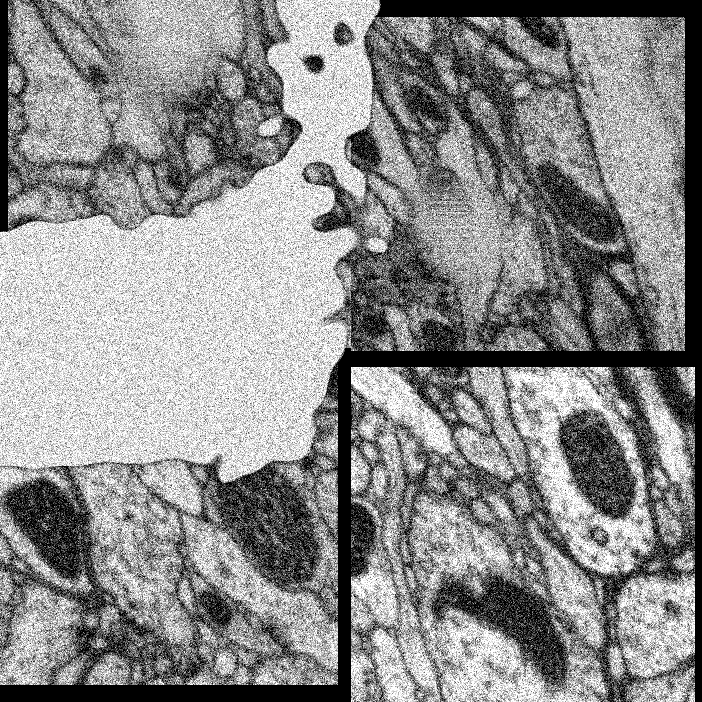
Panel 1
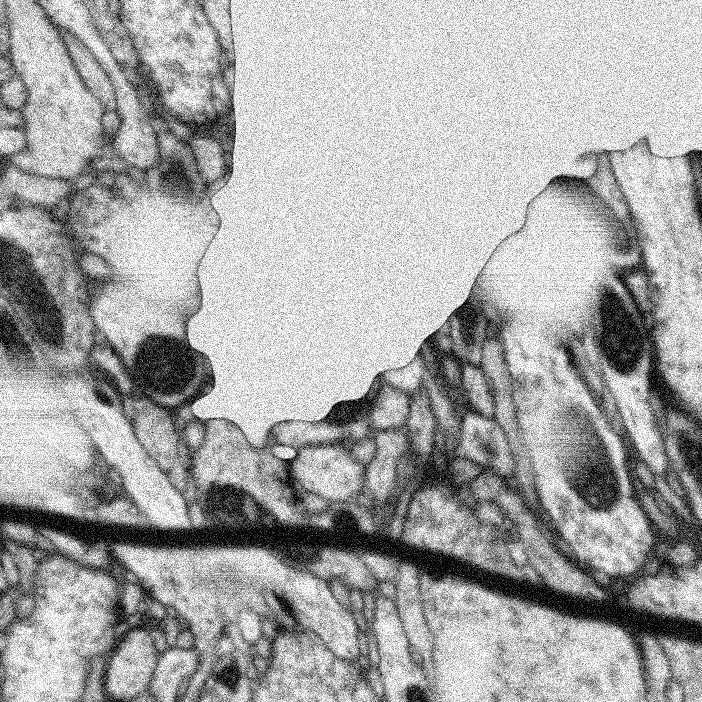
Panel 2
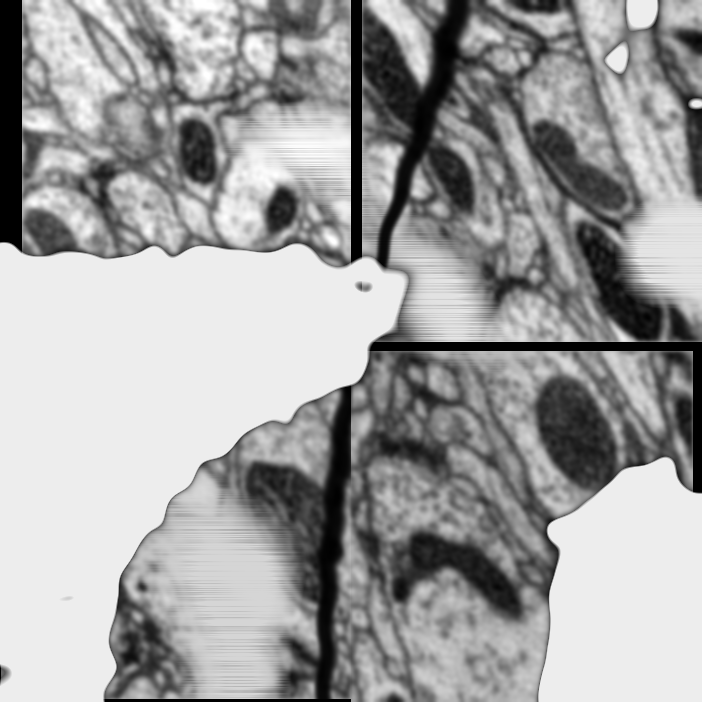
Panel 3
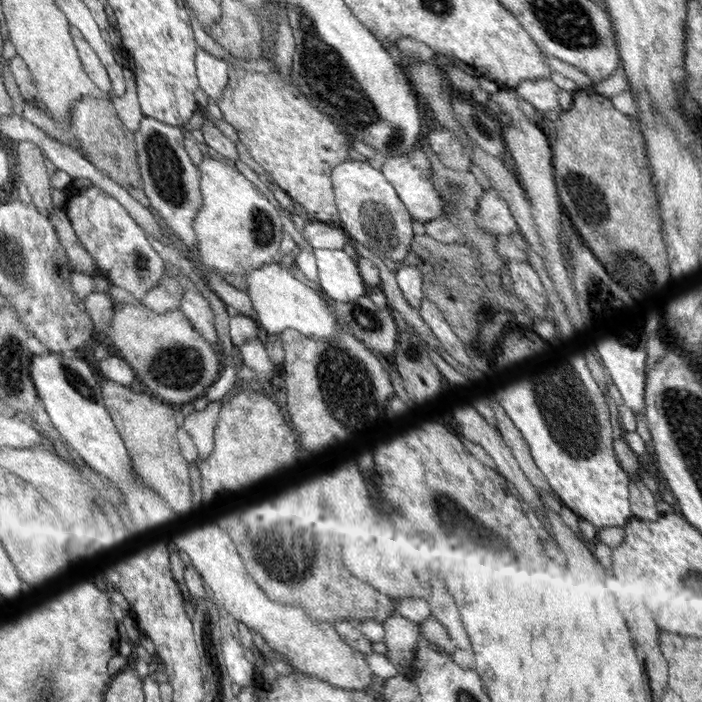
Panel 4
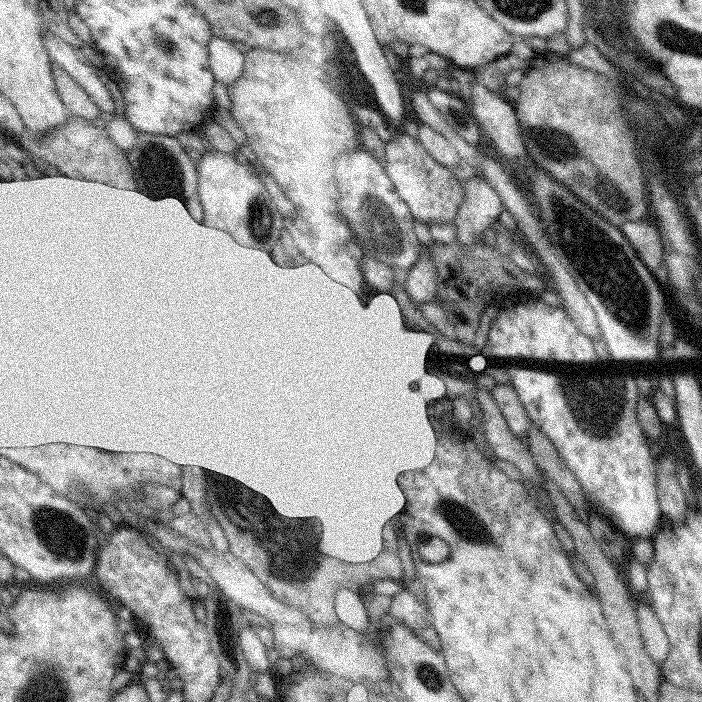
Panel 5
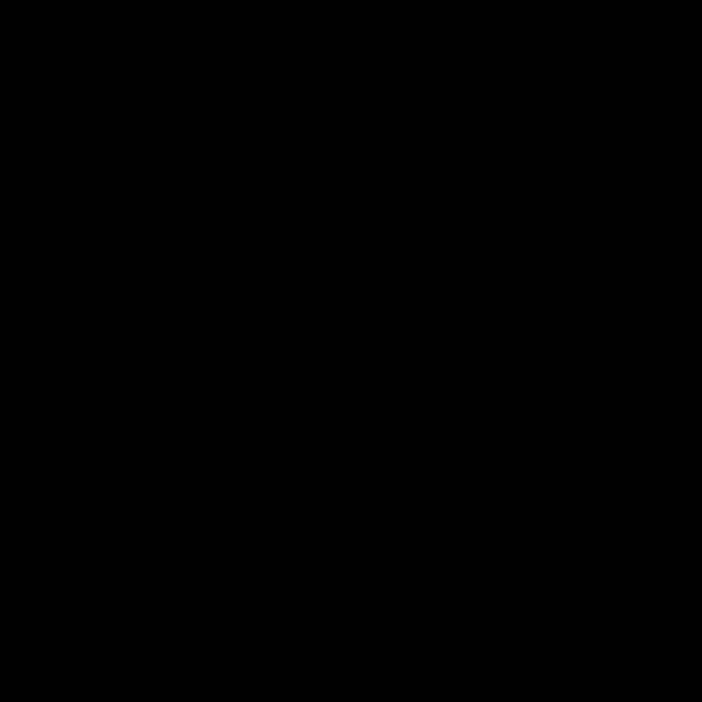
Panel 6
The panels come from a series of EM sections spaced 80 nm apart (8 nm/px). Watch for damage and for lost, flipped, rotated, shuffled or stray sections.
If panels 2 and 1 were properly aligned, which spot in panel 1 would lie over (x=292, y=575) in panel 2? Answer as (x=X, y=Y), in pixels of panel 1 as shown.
(x=281, y=601)

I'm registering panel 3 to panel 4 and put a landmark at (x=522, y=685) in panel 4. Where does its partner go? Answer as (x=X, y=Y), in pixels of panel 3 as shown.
(x=455, y=700)

